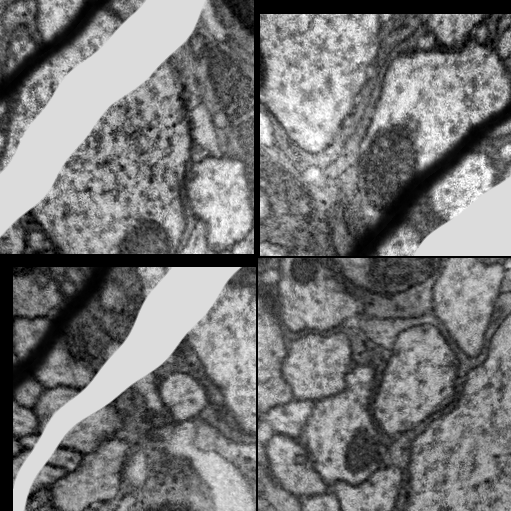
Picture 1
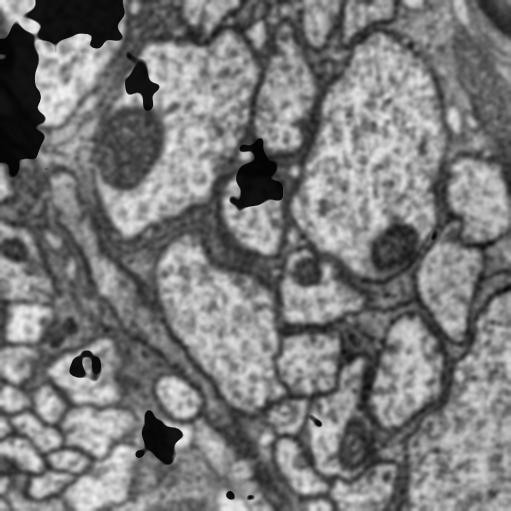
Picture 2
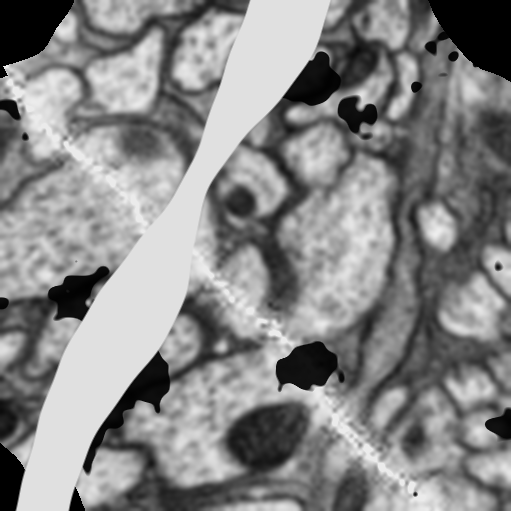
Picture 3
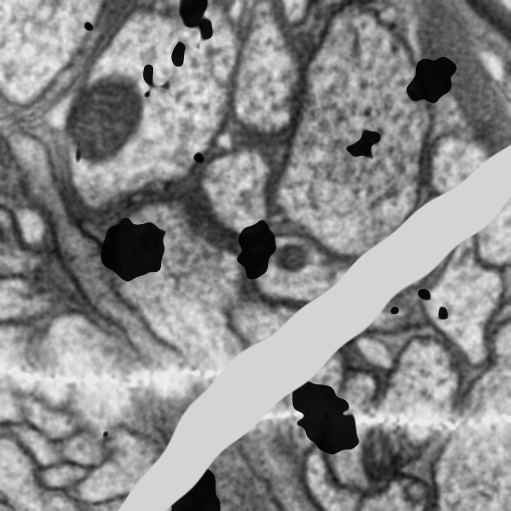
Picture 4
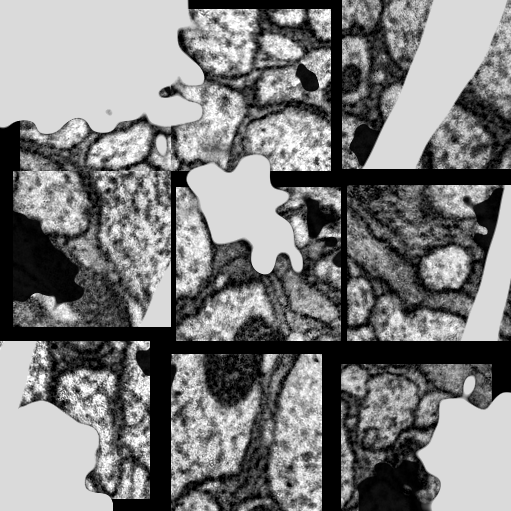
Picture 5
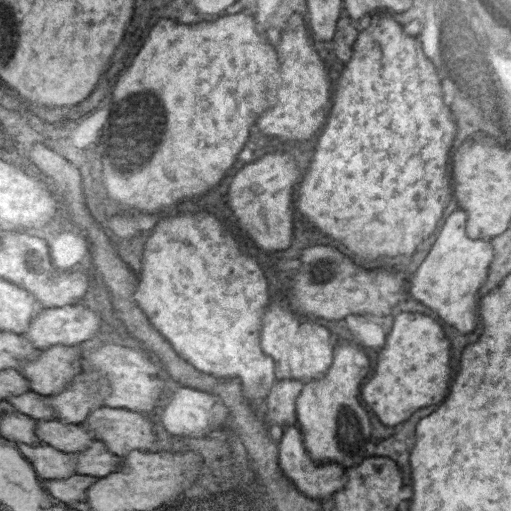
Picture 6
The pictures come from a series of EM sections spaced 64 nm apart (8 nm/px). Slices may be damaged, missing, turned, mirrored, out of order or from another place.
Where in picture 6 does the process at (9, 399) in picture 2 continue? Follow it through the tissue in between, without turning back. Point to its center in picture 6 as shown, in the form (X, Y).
(39, 407)

